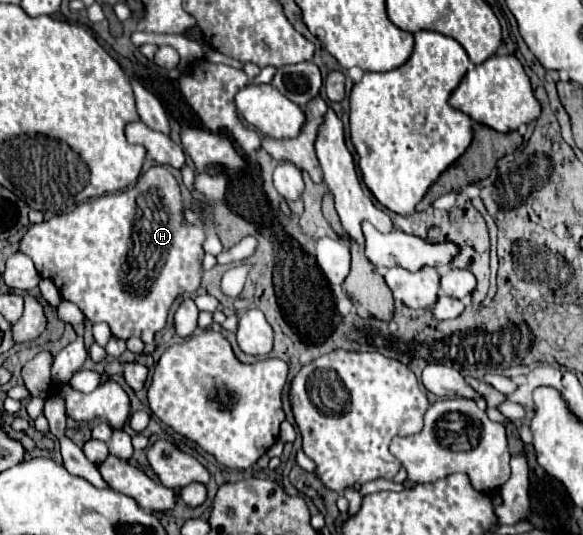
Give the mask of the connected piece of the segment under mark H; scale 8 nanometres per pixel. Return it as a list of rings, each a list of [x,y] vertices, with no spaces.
[[[154,165],[126,191],[86,201],[72,213],[56,215],[50,221],[32,225],[20,241],[20,251],[34,261],[36,271],[42,277],[54,281],[64,301],[70,301],[84,311],[88,321],[108,323],[112,335],[124,341],[130,337],[152,341],[152,335],[164,325],[148,323],[166,323],[168,311],[178,297],[178,285],[200,285],[206,225],[198,219],[200,215],[184,203],[180,185],[172,173],[162,165]]]

